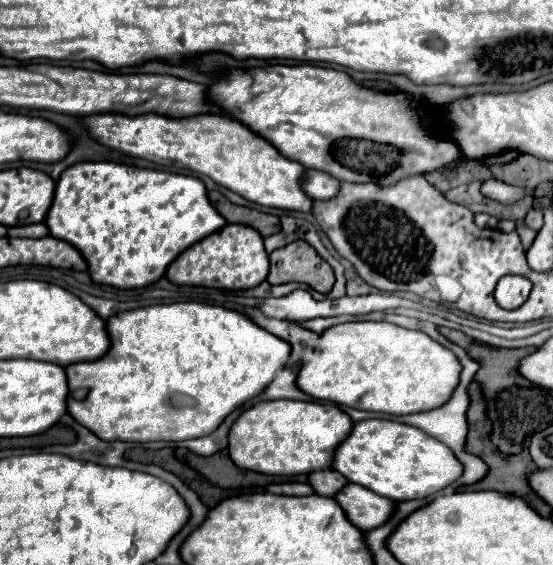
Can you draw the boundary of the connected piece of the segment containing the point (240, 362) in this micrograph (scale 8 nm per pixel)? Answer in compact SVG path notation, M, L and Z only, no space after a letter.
M202 302L156 304L156 306L150 306L150 308L136 308L136 310L130 310L130 312L120 312L120 314L106 320L106 330L108 330L110 340L112 340L112 346L106 352L106 356L102 356L96 362L72 364L72 366L66 368L66 374L68 374L68 386L70 386L68 412L74 416L76 422L80 422L88 430L92 430L98 438L108 440L108 442L115 440L122 442L181 441L188 440L188 438L208 436L224 422L224 418L228 414L232 414L244 402L248 402L250 398L254 398L262 390L266 390L266 386L274 380L276 372L280 368L284 368L284 364L288 362L288 356L290 356L290 344L286 340L278 340L270 332L264 332L264 328L254 324L248 316L242 316L236 310L228 310L228 308L212 306L212 304L202 304Z

